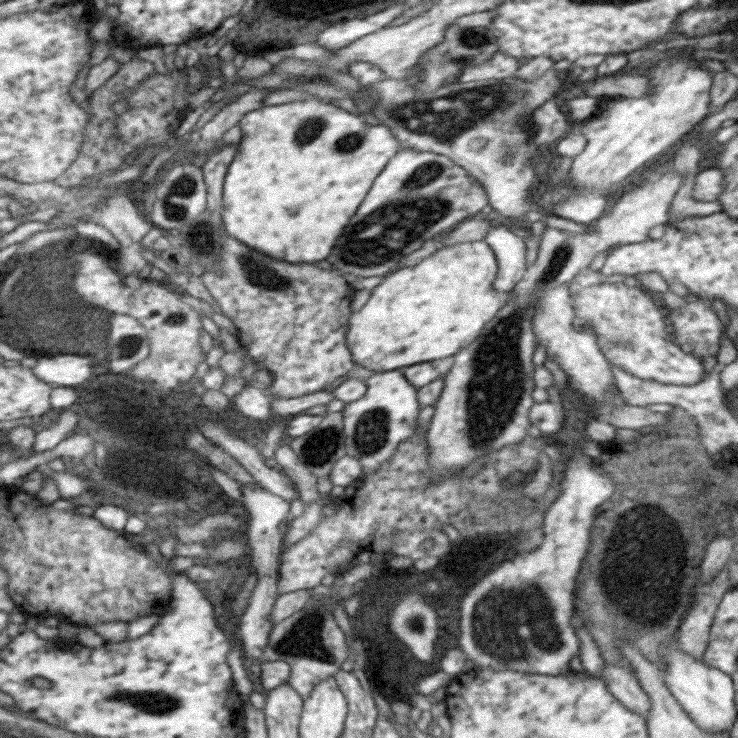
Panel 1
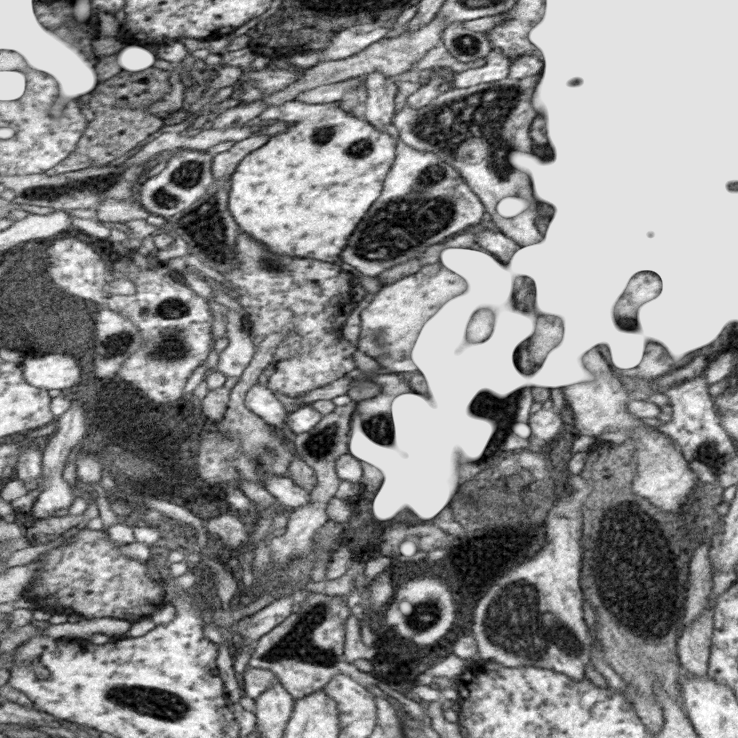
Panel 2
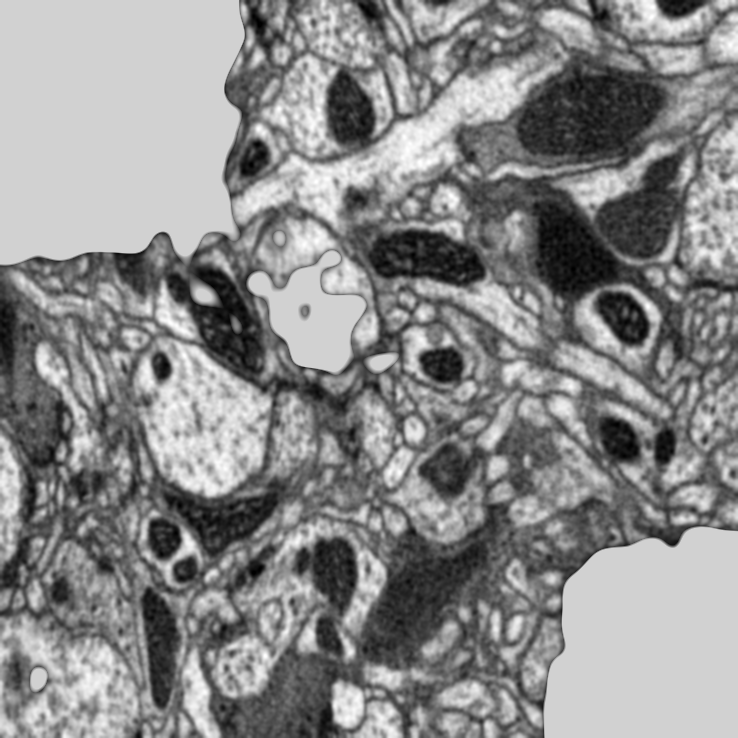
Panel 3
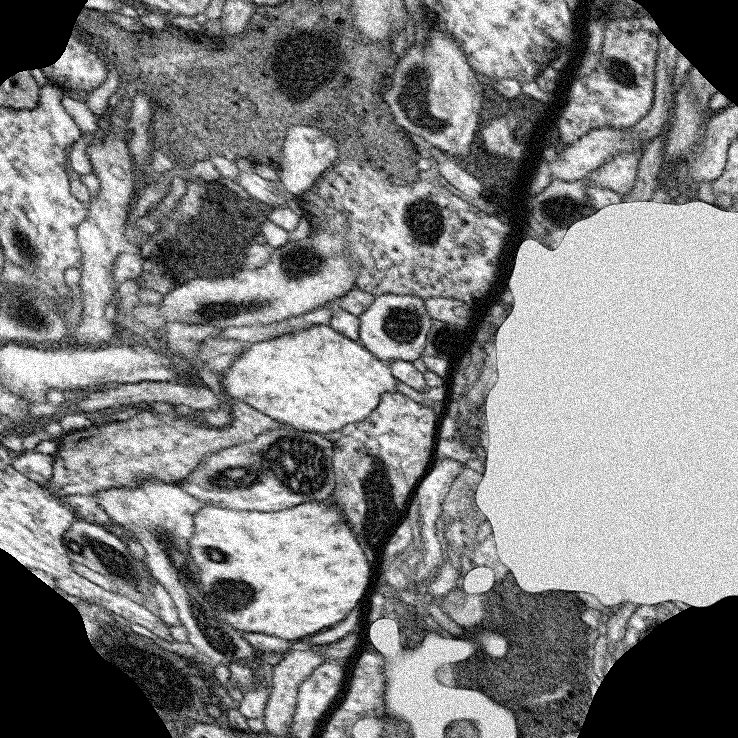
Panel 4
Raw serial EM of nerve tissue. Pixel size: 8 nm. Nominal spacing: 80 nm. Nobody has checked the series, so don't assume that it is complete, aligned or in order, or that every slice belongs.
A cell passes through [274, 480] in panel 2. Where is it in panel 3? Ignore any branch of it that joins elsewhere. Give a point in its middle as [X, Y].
[487, 440]

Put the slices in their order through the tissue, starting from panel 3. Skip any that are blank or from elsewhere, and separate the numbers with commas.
3, 2, 1, 4

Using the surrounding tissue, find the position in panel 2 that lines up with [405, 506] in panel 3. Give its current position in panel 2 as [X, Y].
[226, 419]

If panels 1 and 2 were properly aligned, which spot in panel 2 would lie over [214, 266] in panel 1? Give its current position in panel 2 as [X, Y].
[217, 251]

